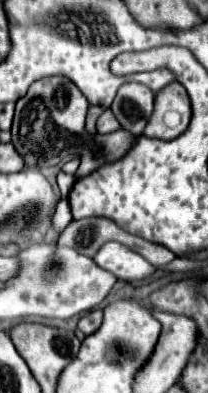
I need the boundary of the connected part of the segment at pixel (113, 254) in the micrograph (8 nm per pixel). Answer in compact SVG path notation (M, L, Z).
M117 241L105 243L95 253L93 261L99 267L103 267L105 271L113 273L117 279L123 279L127 283L143 281L155 273L155 267L147 259L143 259L141 255L137 255L135 251L131 251L129 247L117 243Z

